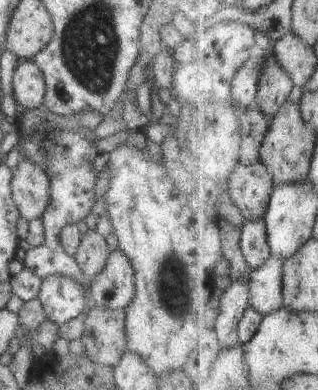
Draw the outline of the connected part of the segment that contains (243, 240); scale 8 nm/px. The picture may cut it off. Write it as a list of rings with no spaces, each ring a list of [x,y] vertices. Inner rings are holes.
[[[265,218],[238,220],[234,246],[238,246],[249,261],[252,270],[263,266],[272,256],[269,228]]]

